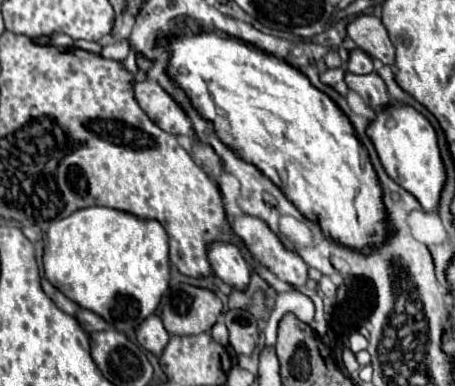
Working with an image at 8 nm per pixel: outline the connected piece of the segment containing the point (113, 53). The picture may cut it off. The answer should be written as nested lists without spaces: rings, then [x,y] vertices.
[[[120,39],[120,41],[112,43],[112,45],[106,45],[106,47],[102,47],[102,51],[100,51],[100,55],[102,55],[104,59],[116,59],[116,61],[126,59],[128,53],[130,53],[130,49],[128,49],[128,45],[126,45],[126,39]]]

